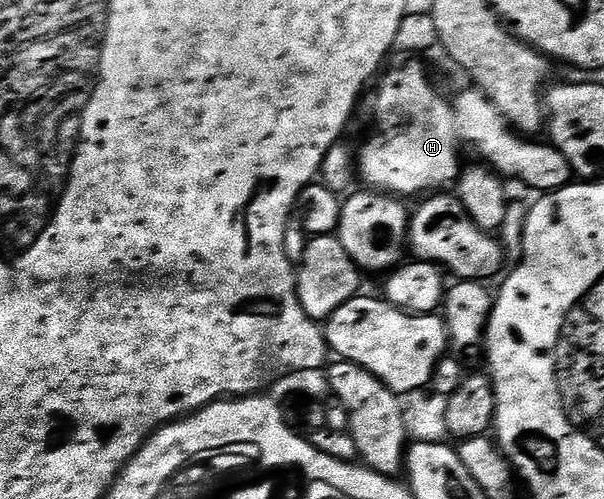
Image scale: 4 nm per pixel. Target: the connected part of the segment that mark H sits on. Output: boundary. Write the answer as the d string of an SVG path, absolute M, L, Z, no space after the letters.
M405 59L402 65L397 65L389 74L376 82L373 93L373 117L377 120L377 133L369 137L359 149L359 177L366 181L366 186L377 191L384 191L390 195L400 195L409 199L412 193L424 194L426 191L441 191L444 185L452 186L461 176L463 162L461 152L465 148L474 149L480 160L488 168L496 171L502 178L514 177L522 181L529 189L538 189L538 194L556 193L564 189L574 180L575 174L571 163L554 147L552 143L540 145L537 139L526 139L522 134L514 131L504 115L497 110L495 103L485 98L484 93L476 87L468 87L452 101L444 97L433 86L429 73L421 59Z

